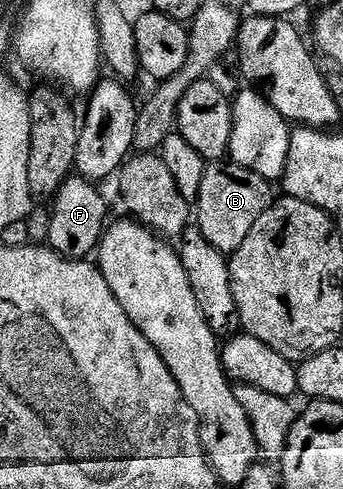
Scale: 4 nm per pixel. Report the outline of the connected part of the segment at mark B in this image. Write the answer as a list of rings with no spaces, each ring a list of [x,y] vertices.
[[[220,160],[208,165],[205,180],[201,180],[201,192],[197,203],[197,228],[221,253],[228,256],[237,252],[245,244],[253,224],[261,220],[267,207],[273,201],[272,183],[266,178],[257,176],[257,172],[237,166],[230,160]]]

